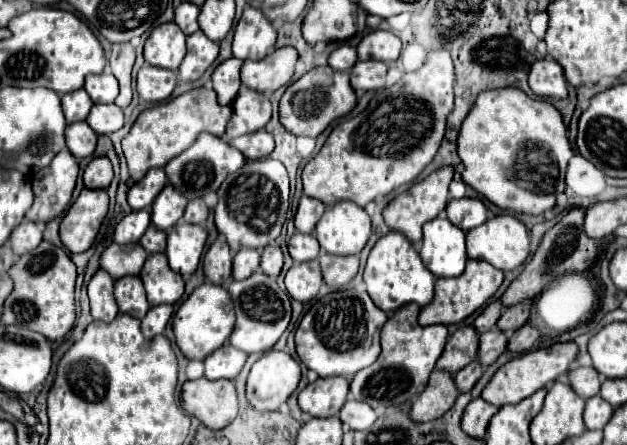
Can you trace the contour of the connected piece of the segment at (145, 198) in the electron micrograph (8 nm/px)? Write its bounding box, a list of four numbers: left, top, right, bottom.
[127,168,167,210]

